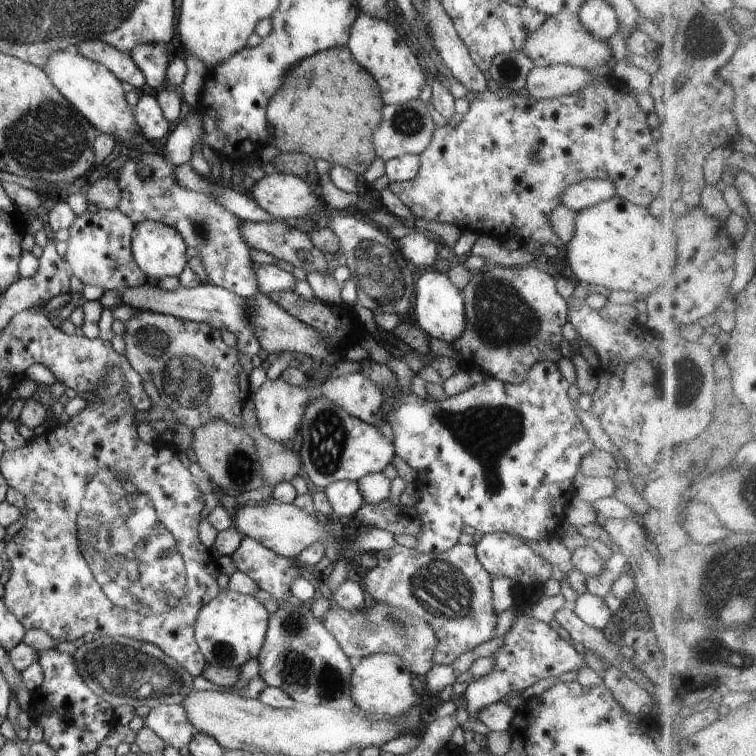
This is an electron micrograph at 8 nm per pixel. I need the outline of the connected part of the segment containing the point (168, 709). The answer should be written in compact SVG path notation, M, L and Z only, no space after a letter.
M160 703L151 708L143 721L144 725L157 734L166 745L175 746L178 750L189 745L196 731L189 723L186 711L180 705Z

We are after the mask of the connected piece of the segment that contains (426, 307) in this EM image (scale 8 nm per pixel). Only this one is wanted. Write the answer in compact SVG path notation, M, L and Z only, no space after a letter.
M426 272L415 282L416 300L412 317L422 330L425 330L431 338L445 340L448 344L454 344L465 330L466 311L465 298L462 291L448 279L447 274L440 272Z

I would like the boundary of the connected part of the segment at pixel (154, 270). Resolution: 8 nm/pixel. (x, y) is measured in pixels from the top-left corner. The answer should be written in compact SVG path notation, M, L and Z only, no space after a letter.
M148 219L135 224L131 238L131 251L136 264L148 277L154 276L158 280L165 276L179 277L180 273L188 266L186 248L187 244L182 235L167 224Z

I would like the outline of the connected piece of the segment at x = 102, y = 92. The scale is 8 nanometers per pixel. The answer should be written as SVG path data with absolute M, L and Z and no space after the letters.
M75 50L58 51L49 57L46 74L66 100L100 133L133 146L141 139L134 109L126 101L122 81L103 64L88 60Z

